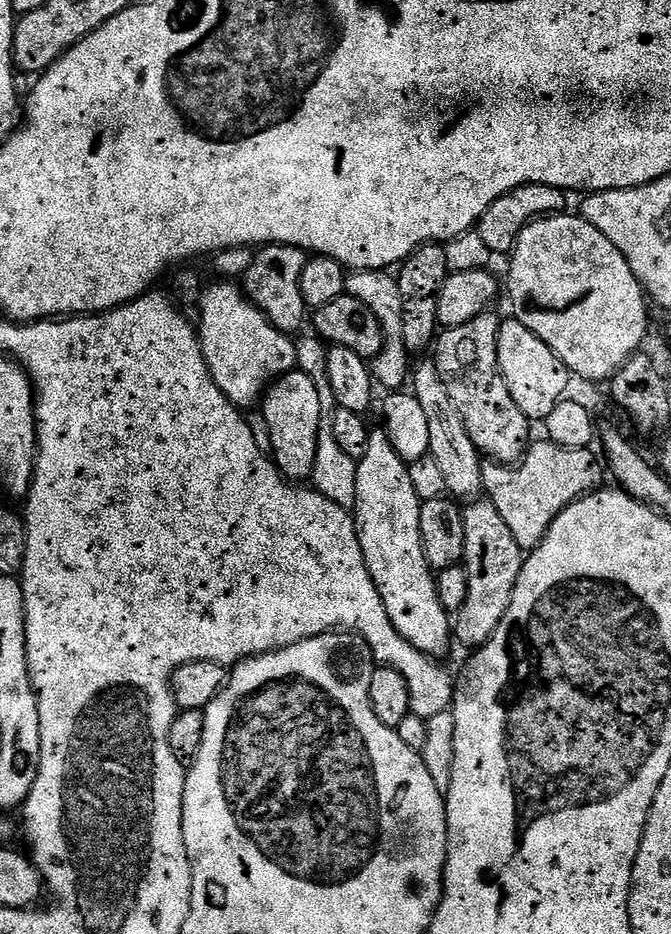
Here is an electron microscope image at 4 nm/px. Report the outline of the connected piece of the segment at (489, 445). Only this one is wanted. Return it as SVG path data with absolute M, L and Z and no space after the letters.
M489 310L478 314L478 318L470 318L470 322L462 326L443 329L434 344L434 359L442 386L446 386L446 394L450 394L450 402L454 402L458 414L462 414L462 422L466 422L470 442L474 442L481 457L512 466L523 460L530 447L530 421L522 414L518 402L514 402L500 373L496 347L501 317L494 313Z

